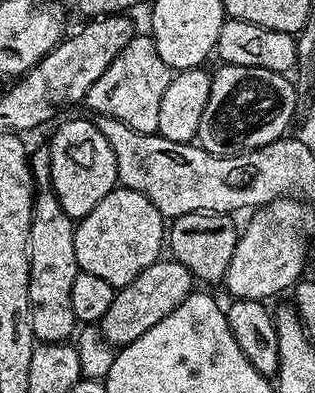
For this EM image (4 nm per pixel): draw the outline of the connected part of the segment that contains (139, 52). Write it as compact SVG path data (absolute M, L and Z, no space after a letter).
M134 35L123 50L119 50L119 58L103 70L99 82L91 86L89 93L85 95L84 103L89 104L93 114L97 116L110 116L127 126L131 130L156 133L159 126L159 101L163 99L163 93L167 90L171 79L171 69L159 58L159 50L155 50L155 42L152 35Z

